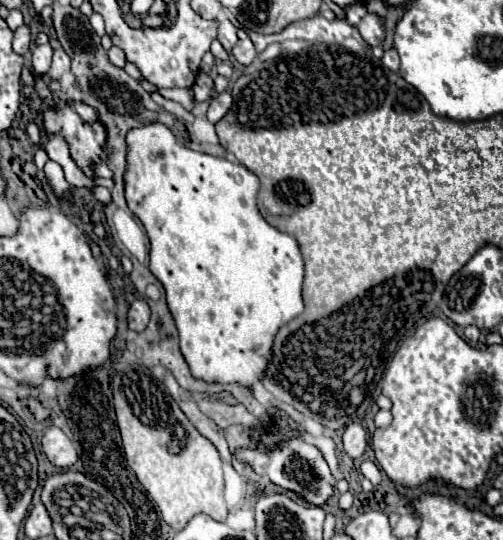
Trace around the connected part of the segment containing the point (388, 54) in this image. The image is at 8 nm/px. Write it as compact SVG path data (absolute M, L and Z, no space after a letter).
M394 48L386 50L386 52L384 52L384 56L382 56L382 64L384 64L386 68L390 68L392 72L398 72L398 68L400 68L400 60L398 60L398 52L396 52Z

